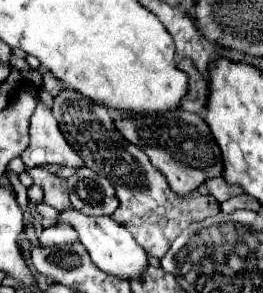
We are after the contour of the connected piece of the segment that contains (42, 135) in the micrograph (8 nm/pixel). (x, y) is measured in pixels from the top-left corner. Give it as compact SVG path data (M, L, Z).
M40 101L30 125L30 145L22 153L22 159L26 163L26 169L32 167L44 167L44 165L64 165L64 167L84 167L84 161L80 155L74 153L74 149L68 145L64 135L58 129L58 123Z

